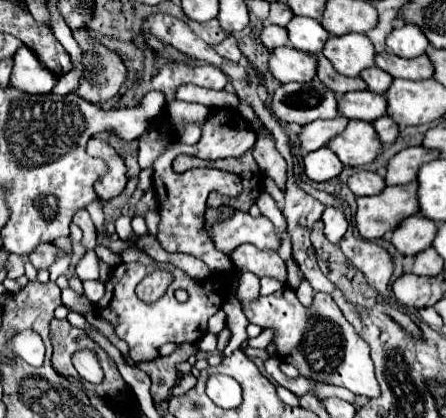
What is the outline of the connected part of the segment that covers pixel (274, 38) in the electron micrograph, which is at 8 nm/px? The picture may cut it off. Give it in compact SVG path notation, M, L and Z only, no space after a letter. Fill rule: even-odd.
M266 25L260 33L260 39L268 51L274 51L288 43L288 33L286 33L286 29L280 29L276 25Z

